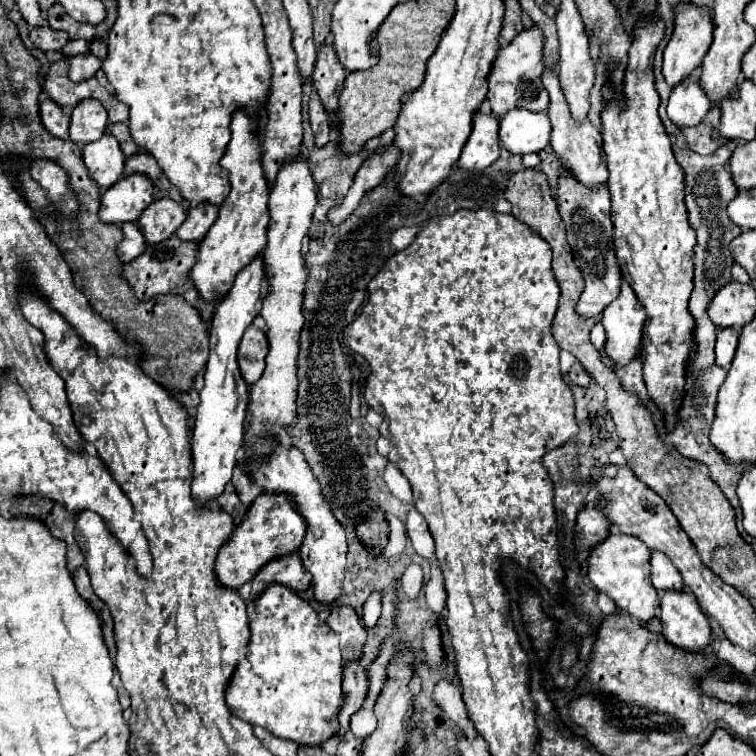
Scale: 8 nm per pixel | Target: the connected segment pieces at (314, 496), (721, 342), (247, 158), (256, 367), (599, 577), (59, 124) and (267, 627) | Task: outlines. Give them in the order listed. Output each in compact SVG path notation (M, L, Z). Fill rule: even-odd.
M278 445L276 451L268 457L268 461L262 461L252 469L252 479L260 487L264 487L264 491L284 493L294 501L298 513L306 521L306 539L298 553L302 557L304 567L312 573L314 595L320 603L334 603L342 591L346 567L346 527L340 525L338 519L332 515L332 509L322 495L320 483L310 471L304 455L296 447L286 449L284 445Z
M718 329L716 339L716 365L720 365L724 371L730 369L730 363L734 359L736 347L738 347L740 333L736 329Z
M240 111L234 113L234 117L232 117L232 125L230 125L232 139L226 147L224 157L220 159L222 169L228 171L232 189L230 189L226 201L222 203L220 213L218 213L218 207L210 205L210 203L192 207L192 209L188 209L186 221L176 231L176 235L182 241L200 243L196 265L190 273L190 281L194 281L198 295L206 303L220 301L232 287L236 273L240 273L240 269L250 265L266 247L266 229L268 229L268 221L270 221L270 217L268 217L268 185L266 185L264 171L260 165L262 149L260 149L258 137L254 133L254 125L256 123L252 123L252 119Z
M250 325L244 331L244 337L238 345L240 373L248 385L258 381L258 377L262 375L264 365L266 365L264 363L266 353L268 353L268 341L266 341L264 331L260 331L256 325Z
M610 535L604 543L592 549L588 559L588 579L590 583L604 591L624 613L646 623L656 615L656 607L660 605L656 589L652 589L650 581L650 549L636 537L630 535Z
M46 99L46 101L40 105L40 117L42 117L42 123L44 123L44 127L48 129L48 133L52 133L52 135L58 137L58 139L66 137L70 117L68 117L68 113L66 113L60 105L56 105L56 103L52 103L50 99Z
M270 585L254 605L250 647L226 689L228 709L236 717L250 725L264 727L280 739L318 747L340 729L338 711L346 697L342 691L342 655L338 637L318 619L318 613L310 603L284 585Z

